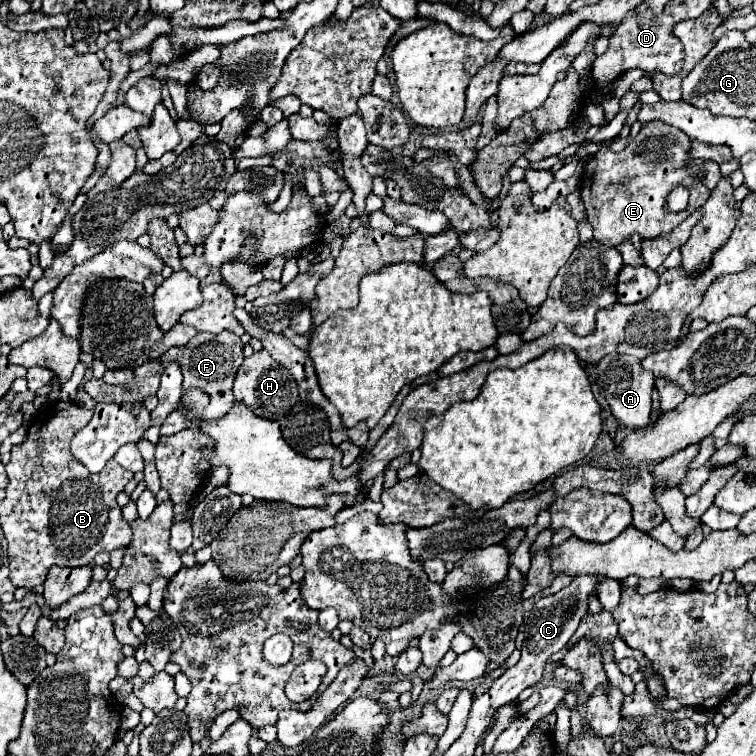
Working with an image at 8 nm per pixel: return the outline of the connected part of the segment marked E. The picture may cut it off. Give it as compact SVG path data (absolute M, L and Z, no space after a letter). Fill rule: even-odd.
M655 120L643 124L637 138L631 140L623 152L601 148L591 156L581 178L581 200L587 220L595 230L593 238L609 246L619 246L633 234L639 234L643 240L667 238L689 212L701 208L711 190L701 178L689 176L689 164L693 162L689 158L689 148L691 140L685 132ZM675 186L685 186L689 190L689 206L681 212L667 210L667 196Z

